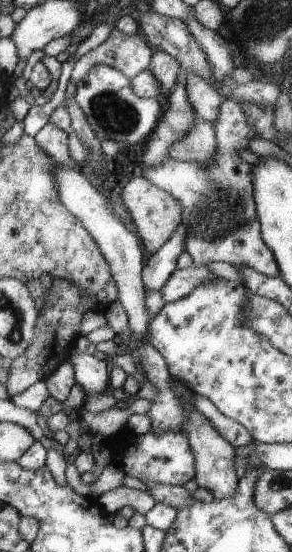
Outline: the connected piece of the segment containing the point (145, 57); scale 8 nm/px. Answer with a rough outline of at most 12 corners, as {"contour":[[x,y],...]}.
{"contour":[[114,26],[105,42],[77,60],[77,84],[95,65],[134,79],[153,51],[140,31]]}

